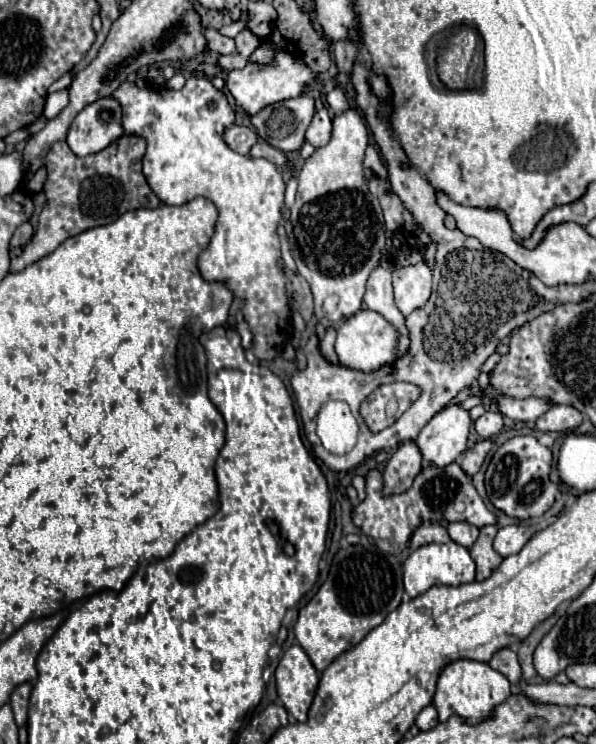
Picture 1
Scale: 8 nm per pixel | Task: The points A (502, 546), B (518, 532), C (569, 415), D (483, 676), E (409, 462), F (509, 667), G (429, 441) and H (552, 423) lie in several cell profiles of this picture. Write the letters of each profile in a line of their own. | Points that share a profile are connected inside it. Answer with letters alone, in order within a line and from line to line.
A B
C H
D
E
F
G

